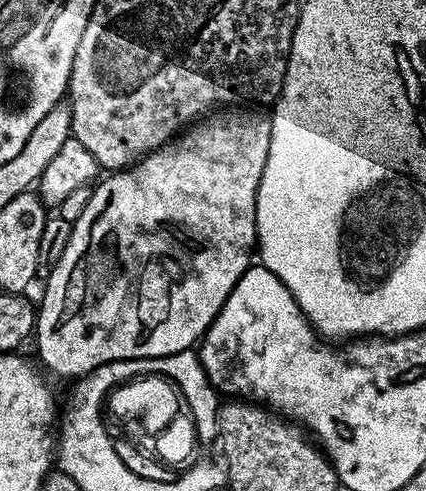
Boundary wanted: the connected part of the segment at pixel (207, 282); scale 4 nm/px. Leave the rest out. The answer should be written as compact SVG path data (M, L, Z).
M229 109L226 111L229 112L226 113L225 119L221 115L214 114L212 117L205 117L200 121L194 122L188 129L182 130L180 135L170 139L164 147L158 147L157 150L149 152L145 158L138 159L132 167L106 174L104 176L106 179L103 180L104 178L102 178L100 182L90 190L87 209L83 209L83 213L79 213L77 220L72 223L73 228L71 229L71 237L67 241L67 249L63 249L63 257L59 257L59 265L55 265L55 269L44 280L45 292L42 293L41 303L39 299L39 306L37 307L37 325L35 328L37 355L41 358L42 365L45 366L51 374L58 375L61 379L69 379L68 381L76 381L86 375L90 375L92 371L99 369L103 365L117 363L121 359L159 359L163 355L171 355L179 353L181 350L187 350L192 348L194 344L204 336L209 326L215 321L217 314L223 309L223 305L227 301L231 289L235 289L239 277L251 265L249 250L251 252L254 250L257 241L257 194L259 193L259 181L263 177L263 169L267 165L267 157L271 149L271 125L273 124L272 118L270 118L268 114L260 115L260 113L257 112L260 110L257 109Z

